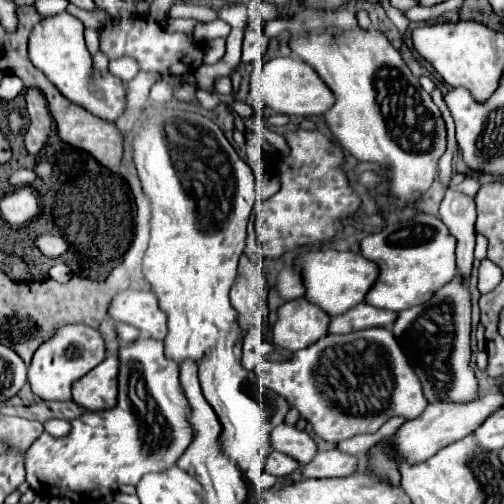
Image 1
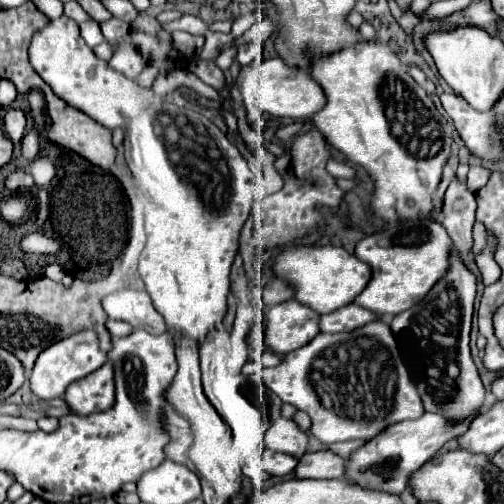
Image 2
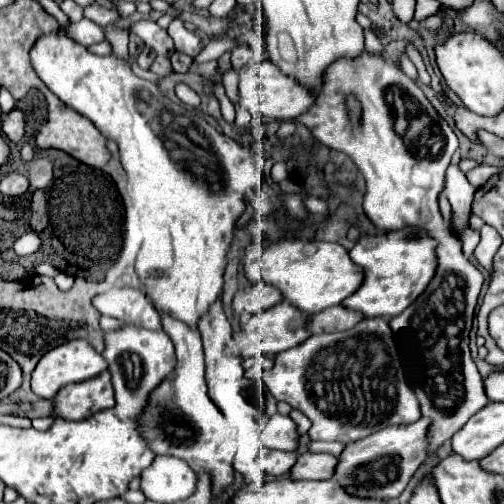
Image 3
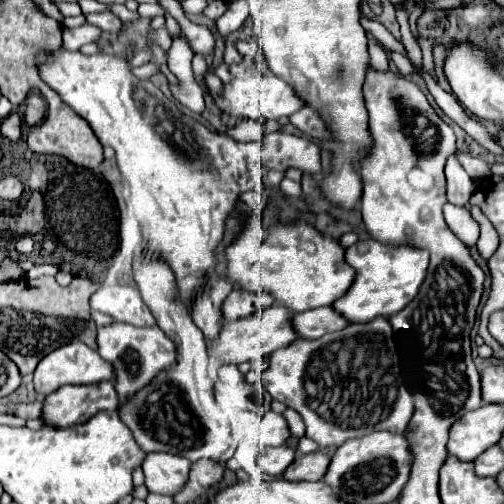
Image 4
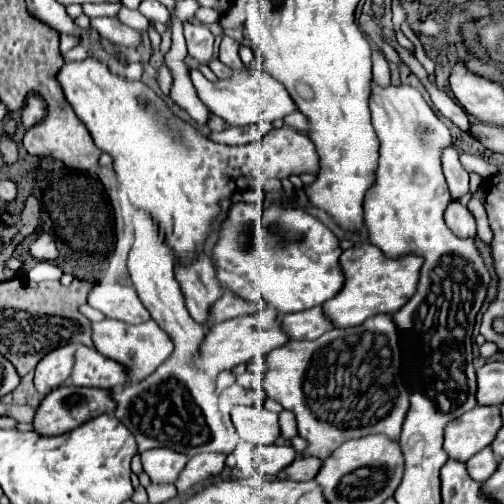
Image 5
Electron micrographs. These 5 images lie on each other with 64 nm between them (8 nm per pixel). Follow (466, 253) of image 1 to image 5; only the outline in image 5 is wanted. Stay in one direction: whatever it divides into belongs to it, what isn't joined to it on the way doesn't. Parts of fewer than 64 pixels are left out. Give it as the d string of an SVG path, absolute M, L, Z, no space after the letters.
M448 146L442 152L442 168L444 168L444 176L450 188L452 198L460 198L462 194L468 192L468 172L464 170L464 166L458 160L458 150Z

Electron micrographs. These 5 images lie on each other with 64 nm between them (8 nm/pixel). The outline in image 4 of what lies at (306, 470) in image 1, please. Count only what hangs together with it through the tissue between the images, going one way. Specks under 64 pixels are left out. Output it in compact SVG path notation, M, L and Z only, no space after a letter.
M314 452L306 456L298 456L282 474L284 480L320 480L330 464L328 454Z

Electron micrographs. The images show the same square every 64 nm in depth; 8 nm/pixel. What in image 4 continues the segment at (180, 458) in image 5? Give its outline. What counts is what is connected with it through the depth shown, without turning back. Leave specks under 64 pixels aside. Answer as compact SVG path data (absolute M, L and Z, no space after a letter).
M150 452L144 458L146 486L150 492L158 494L176 494L188 480L190 460L182 456L172 456L164 452Z

